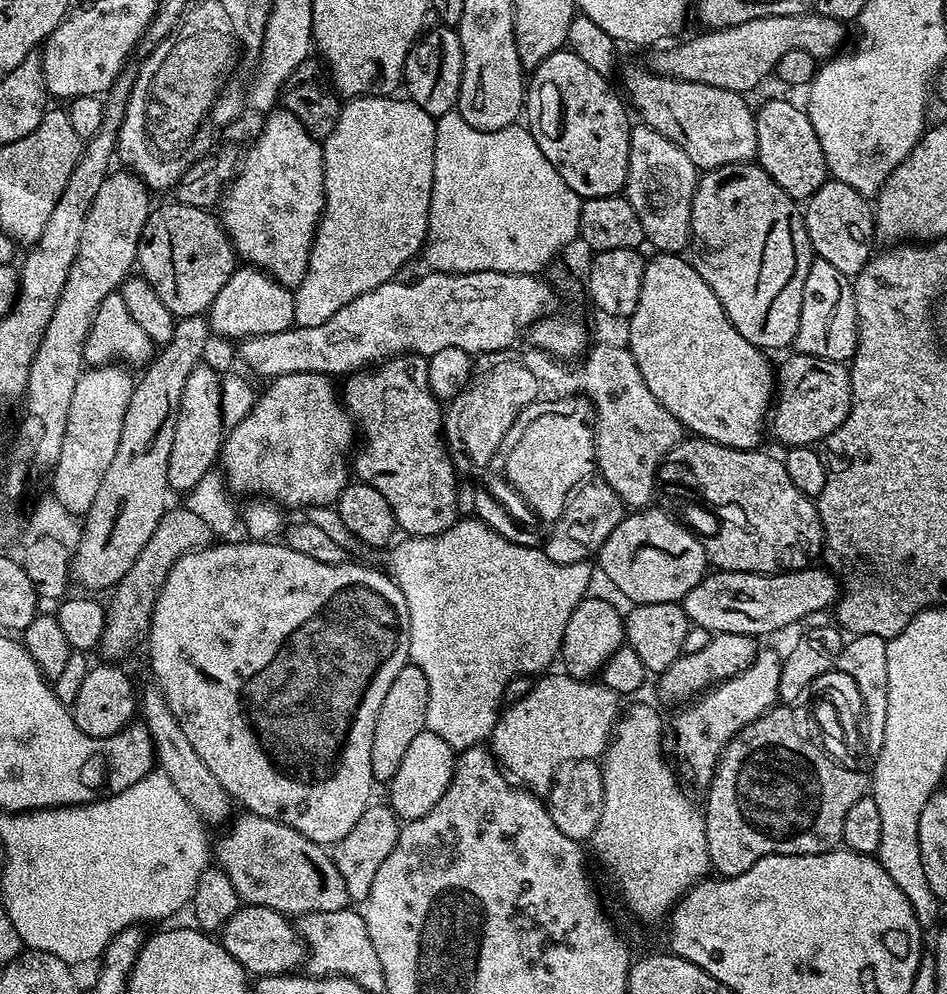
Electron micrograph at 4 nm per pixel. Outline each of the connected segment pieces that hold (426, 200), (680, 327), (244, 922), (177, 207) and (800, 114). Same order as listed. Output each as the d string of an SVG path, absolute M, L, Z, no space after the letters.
M354 96L341 107L333 132L322 140L324 146L324 212L320 216L320 224L316 228L316 237L310 250L310 258L306 266L306 274L302 282L294 288L294 318L299 328L320 326L346 306L346 302L354 302L362 294L387 284L401 275L400 267L421 255L424 240L428 237L428 219L430 218L430 194L434 186L434 138L436 137L436 121L426 114L422 106L418 106L407 98L396 100L391 96Z
M661 252L653 257L653 260L649 259L644 266L642 294L638 294L638 306L634 314L627 317L626 320L628 324L626 347L634 354L634 362L638 362L638 370L642 370L642 382L646 382L650 394L654 394L654 398L658 398L658 402L662 402L662 406L666 406L666 410L670 410L670 414L674 414L674 418L678 418L680 425L689 433L705 440L713 440L727 448L756 448L759 445L760 435L763 432L765 435L766 421L770 416L770 405L774 400L774 368L768 365L768 360L764 357L767 355L750 342L746 342L746 338L742 338L738 330L734 330L730 318L726 318L726 310L722 310L722 302L714 298L714 290L710 290L710 286L702 282L698 270L694 270L692 263L683 255Z
M244 904L225 922L224 927L218 933L218 939L224 945L225 950L244 967L244 971L256 978L295 973L299 969L296 967L300 963L301 967L306 960L306 945L304 939L300 937L300 931L297 930L295 923L285 916L283 912L266 906Z
M169 202L149 211L138 242L136 264L139 275L162 298L162 306L179 318L207 313L218 298L218 290L236 272L238 257L227 228L209 209Z
M768 100L760 112L758 108L755 118L758 134L756 160L760 167L778 182L778 186L782 186L782 190L786 190L791 200L807 202L830 178L822 145L818 142L818 134L814 134L807 111L788 100Z

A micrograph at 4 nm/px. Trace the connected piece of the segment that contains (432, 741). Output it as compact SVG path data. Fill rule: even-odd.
M425 730L418 734L418 738L410 741L410 747L406 749L406 755L402 757L402 763L398 765L394 778L386 784L386 803L397 820L417 820L425 814L430 814L430 810L434 810L438 798L446 794L446 786L450 786L450 778L456 769L456 758L457 753L433 732Z

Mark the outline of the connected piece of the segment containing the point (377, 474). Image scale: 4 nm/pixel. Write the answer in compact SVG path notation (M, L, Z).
M405 352L402 356L389 356L387 360L381 360L375 366L369 366L359 372L351 373L343 381L343 383L345 382L344 388L342 384L342 403L347 408L348 413L352 415L353 421L358 425L358 432L362 440L364 436L364 445L361 446L360 453L358 453L358 448L354 456L355 479L361 484L374 486L374 490L378 490L378 494L382 494L382 498L386 498L386 502L390 502L390 510L394 510L397 529L408 536L437 536L446 530L450 530L450 526L455 524L458 519L455 502L458 476L456 476L456 468L452 465L451 458L448 457L450 448L446 443L444 434L445 413L442 411L441 401L431 392L430 382L427 381L428 359L427 356L419 356L413 352Z

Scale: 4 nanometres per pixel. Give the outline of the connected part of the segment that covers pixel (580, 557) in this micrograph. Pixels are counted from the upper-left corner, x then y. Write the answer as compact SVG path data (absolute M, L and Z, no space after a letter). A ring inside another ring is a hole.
M589 478L568 497L563 514L551 525L552 533L548 541L543 541L544 552L554 562L563 564L591 561L599 553L606 538L610 538L614 526L618 526L625 515L626 505L620 501L618 494L614 494L614 490L610 490L604 480Z

